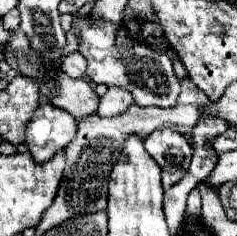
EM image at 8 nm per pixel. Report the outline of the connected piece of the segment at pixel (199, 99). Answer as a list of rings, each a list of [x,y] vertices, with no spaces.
[[[186,77],[181,82],[181,91],[178,98],[178,104],[196,104],[196,105],[207,105],[210,103],[209,98],[200,91],[194,83]]]

